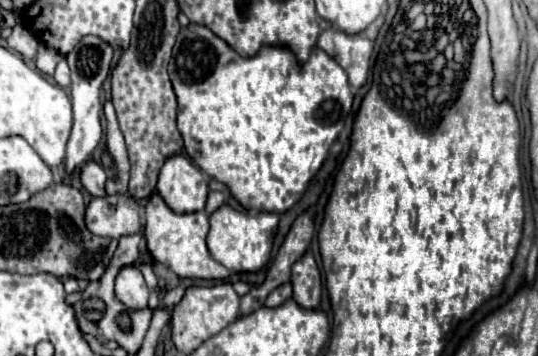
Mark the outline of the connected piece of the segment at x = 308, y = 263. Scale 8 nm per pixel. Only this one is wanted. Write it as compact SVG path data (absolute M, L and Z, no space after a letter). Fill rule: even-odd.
M307 251L295 265L291 275L293 285L293 299L303 309L317 309L321 303L321 273L317 269L317 263Z

